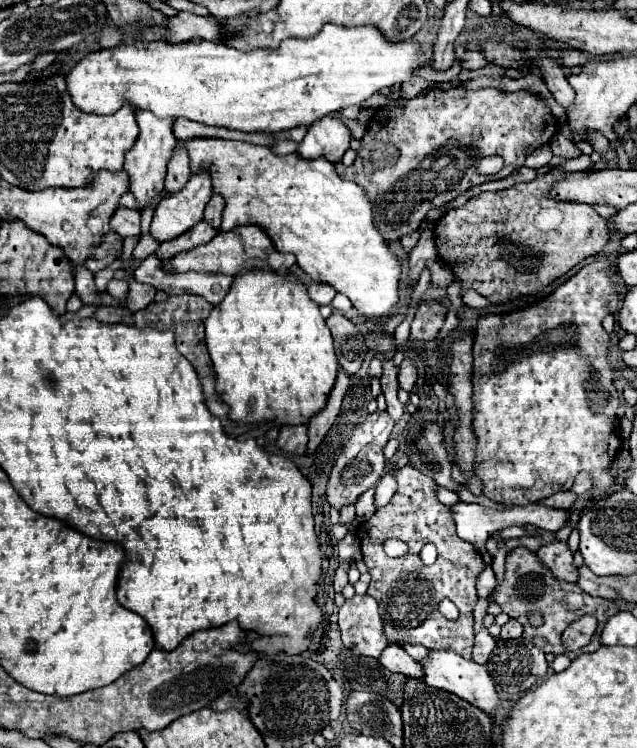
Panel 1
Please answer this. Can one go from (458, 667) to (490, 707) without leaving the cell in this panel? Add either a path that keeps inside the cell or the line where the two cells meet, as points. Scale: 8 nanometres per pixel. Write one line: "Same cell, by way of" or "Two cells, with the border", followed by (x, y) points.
Same cell, by way of (455, 681), (480, 691)

